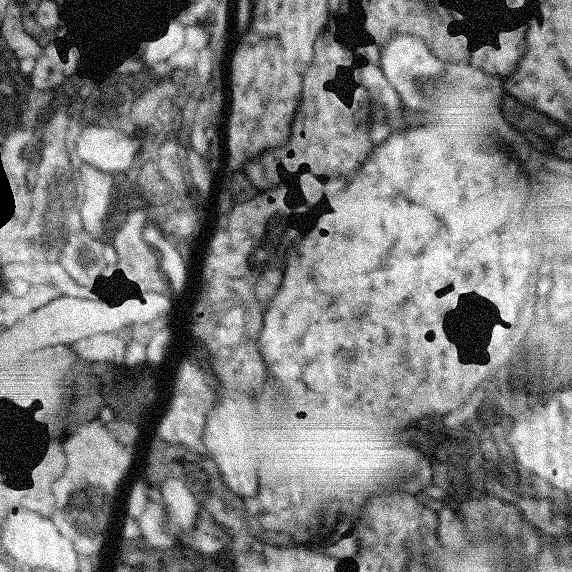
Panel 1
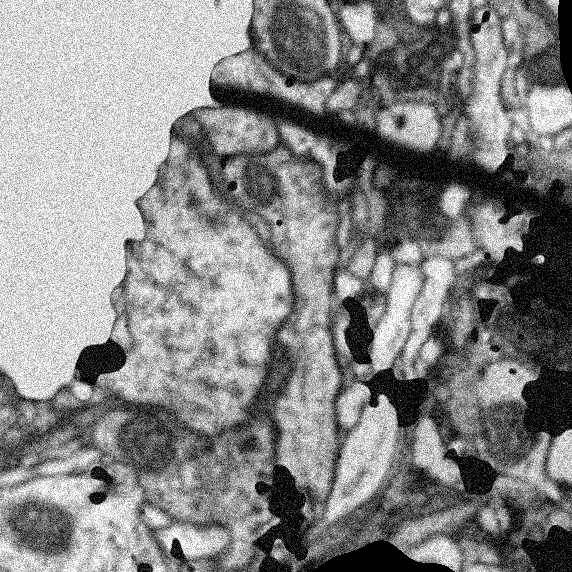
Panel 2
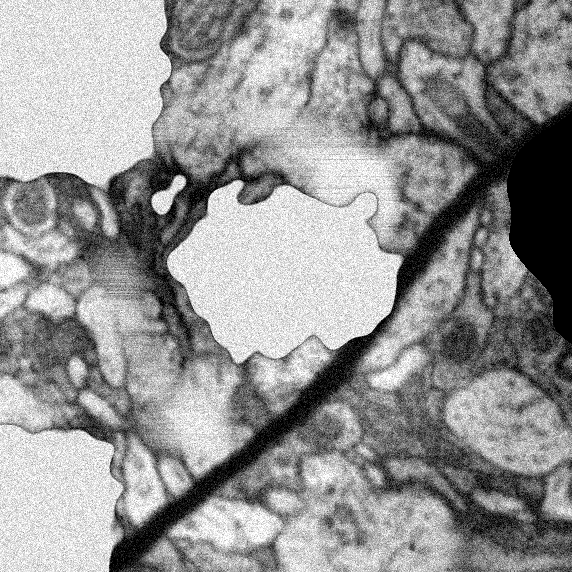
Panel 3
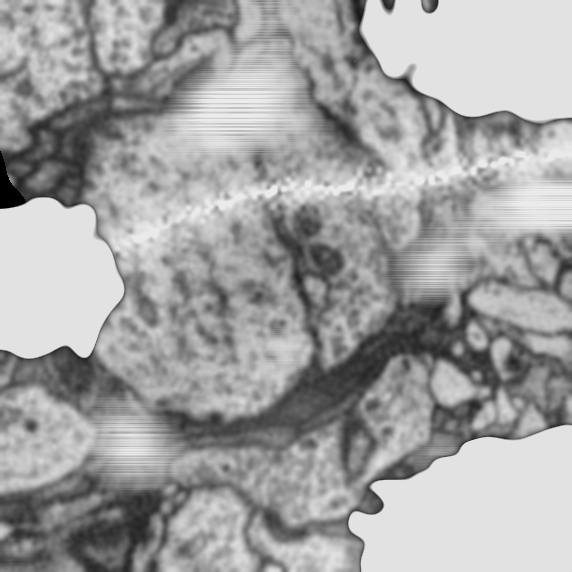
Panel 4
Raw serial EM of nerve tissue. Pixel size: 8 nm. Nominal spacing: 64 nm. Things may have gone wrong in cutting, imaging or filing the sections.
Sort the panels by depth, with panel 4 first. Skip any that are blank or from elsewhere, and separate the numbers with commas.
4, 1, 3, 2

